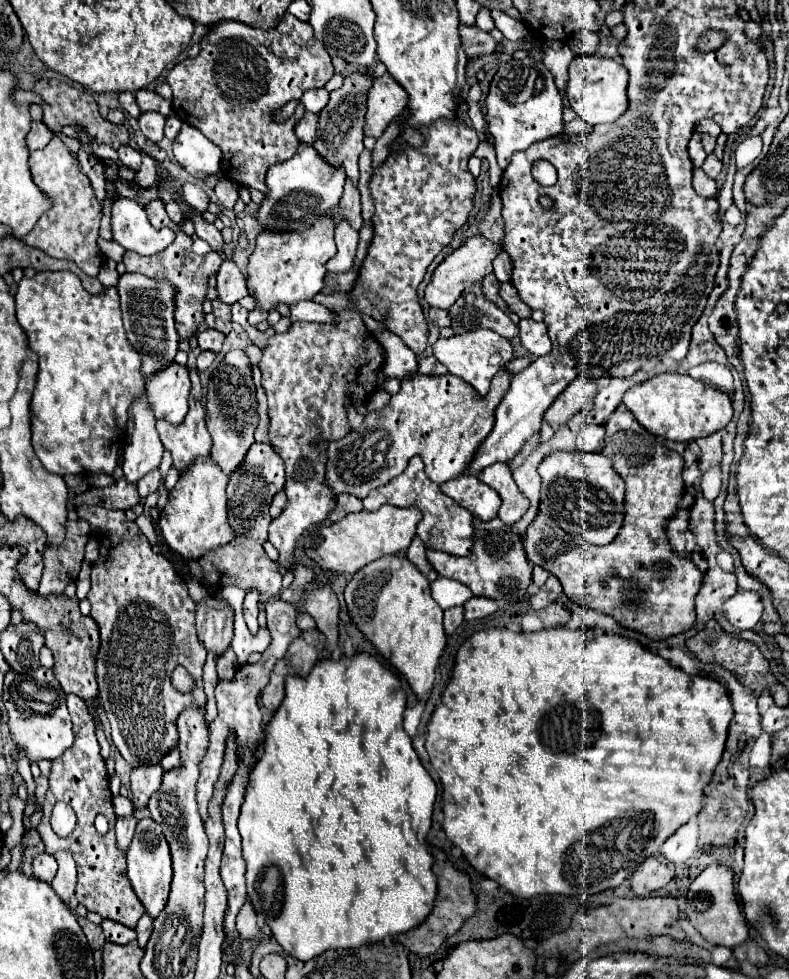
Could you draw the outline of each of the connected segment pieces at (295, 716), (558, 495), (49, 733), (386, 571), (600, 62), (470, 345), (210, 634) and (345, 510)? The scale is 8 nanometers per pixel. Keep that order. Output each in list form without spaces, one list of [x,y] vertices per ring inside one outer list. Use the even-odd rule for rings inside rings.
[[[356,654],[354,658],[334,660],[320,660],[316,668],[306,678],[288,676],[286,680],[286,698],[284,704],[278,708],[274,718],[266,726],[266,744],[264,754],[256,762],[252,770],[252,784],[248,782],[246,798],[242,804],[242,812],[238,818],[238,830],[242,836],[242,856],[246,860],[246,886],[248,886],[248,900],[252,902],[256,914],[260,914],[270,928],[272,936],[278,944],[296,960],[314,960],[328,950],[338,948],[362,948],[372,942],[382,942],[386,936],[404,934],[408,930],[418,928],[432,912],[438,892],[438,880],[432,872],[432,854],[426,844],[426,836],[432,828],[432,812],[436,802],[436,782],[422,766],[420,758],[412,748],[412,740],[406,736],[402,728],[402,712],[406,708],[406,694],[400,686],[400,680],[384,668],[376,658],[368,654]],[[266,868],[278,868],[278,886],[272,894],[264,890],[266,882]]]
[[[552,452],[538,466],[538,474],[542,476],[542,498],[540,508],[550,518],[558,522],[564,532],[584,536],[590,544],[610,544],[616,538],[622,520],[624,520],[624,480],[614,472],[610,458],[602,454],[586,454],[586,452]]]
[[[40,666],[32,674],[18,674],[14,670],[6,674],[2,702],[10,718],[10,734],[16,744],[16,750],[24,752],[30,762],[40,762],[44,758],[54,760],[56,756],[64,754],[66,748],[72,746],[72,720],[64,704],[64,696],[64,690],[48,668]]]
[[[384,556],[356,572],[344,590],[350,618],[374,648],[400,670],[412,692],[426,698],[436,680],[436,666],[446,646],[442,608],[430,596],[430,582],[406,556]]]
[[[598,54],[574,56],[574,60],[568,66],[566,96],[570,100],[570,106],[576,110],[580,118],[586,120],[588,126],[596,126],[600,122],[614,122],[620,114],[624,114],[624,108],[628,106],[626,86],[628,86],[628,70],[618,58]]]
[[[476,330],[464,336],[438,338],[438,342],[434,344],[434,356],[448,368],[450,374],[466,380],[480,396],[486,396],[496,372],[500,372],[508,362],[514,360],[514,350],[510,340],[502,338],[500,334],[492,330]]]
[[[214,596],[198,602],[196,606],[196,628],[198,638],[206,650],[214,652],[214,656],[222,656],[232,642],[232,608],[228,604],[220,604]]]
[[[340,494],[340,496],[336,496],[336,504],[334,504],[334,510],[328,514],[328,520],[336,522],[336,520],[342,520],[346,514],[360,512],[360,510],[362,510],[362,502],[356,496]]]

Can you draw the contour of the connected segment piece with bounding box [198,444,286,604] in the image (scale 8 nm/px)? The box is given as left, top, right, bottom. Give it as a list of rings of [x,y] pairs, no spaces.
[[[252,444],[244,464],[230,476],[228,482],[228,520],[234,538],[218,548],[208,552],[204,558],[198,560],[202,568],[204,580],[216,588],[236,586],[244,592],[258,590],[260,602],[268,602],[276,598],[282,590],[282,574],[278,572],[278,564],[268,558],[262,544],[268,540],[268,526],[272,522],[268,508],[274,494],[284,486],[284,460],[272,450],[270,444]]]

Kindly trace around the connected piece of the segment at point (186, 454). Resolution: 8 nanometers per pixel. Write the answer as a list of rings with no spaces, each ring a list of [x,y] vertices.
[[[190,370],[190,380],[192,380],[192,390],[190,390],[190,410],[184,418],[182,424],[174,426],[164,420],[156,420],[156,430],[160,434],[160,440],[164,448],[172,454],[174,468],[184,474],[196,458],[210,456],[212,440],[204,424],[204,404],[202,404],[202,394],[200,394],[200,378],[196,370]]]

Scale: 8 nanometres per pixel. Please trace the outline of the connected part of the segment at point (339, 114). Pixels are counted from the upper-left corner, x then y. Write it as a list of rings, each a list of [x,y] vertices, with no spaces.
[[[352,74],[344,80],[342,88],[330,92],[330,102],[326,104],[326,108],[318,114],[320,122],[318,122],[318,138],[312,144],[314,150],[334,168],[344,168],[346,178],[354,182],[354,186],[358,186],[358,178],[360,178],[360,168],[358,168],[358,158],[364,150],[362,144],[362,126],[364,126],[364,104],[366,104],[366,94],[368,88],[372,86],[372,78],[368,74]]]

